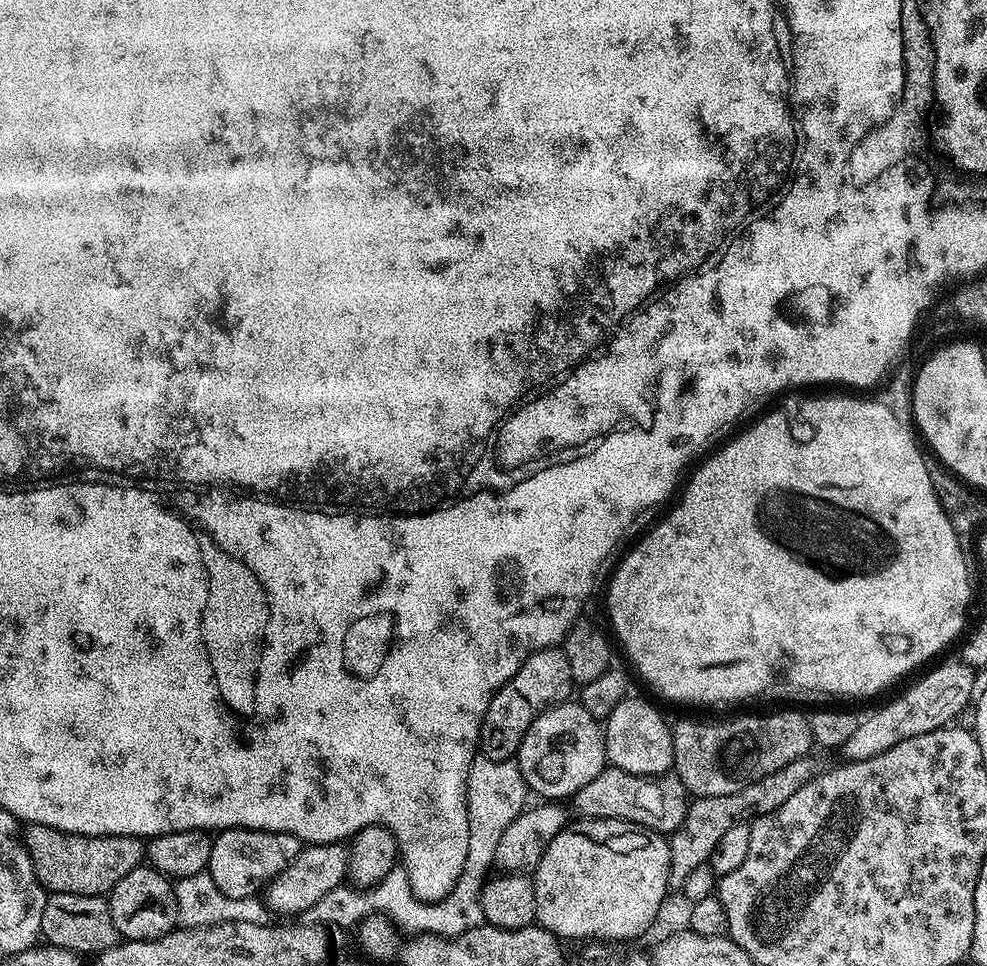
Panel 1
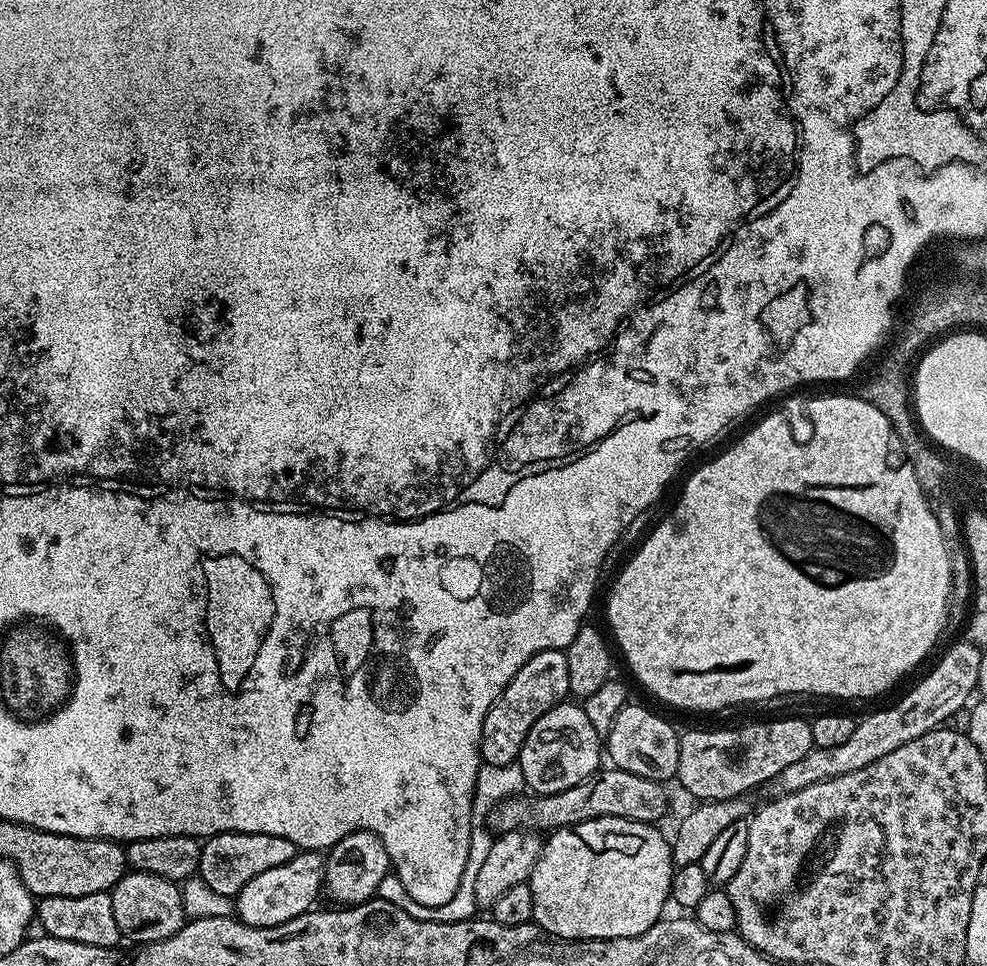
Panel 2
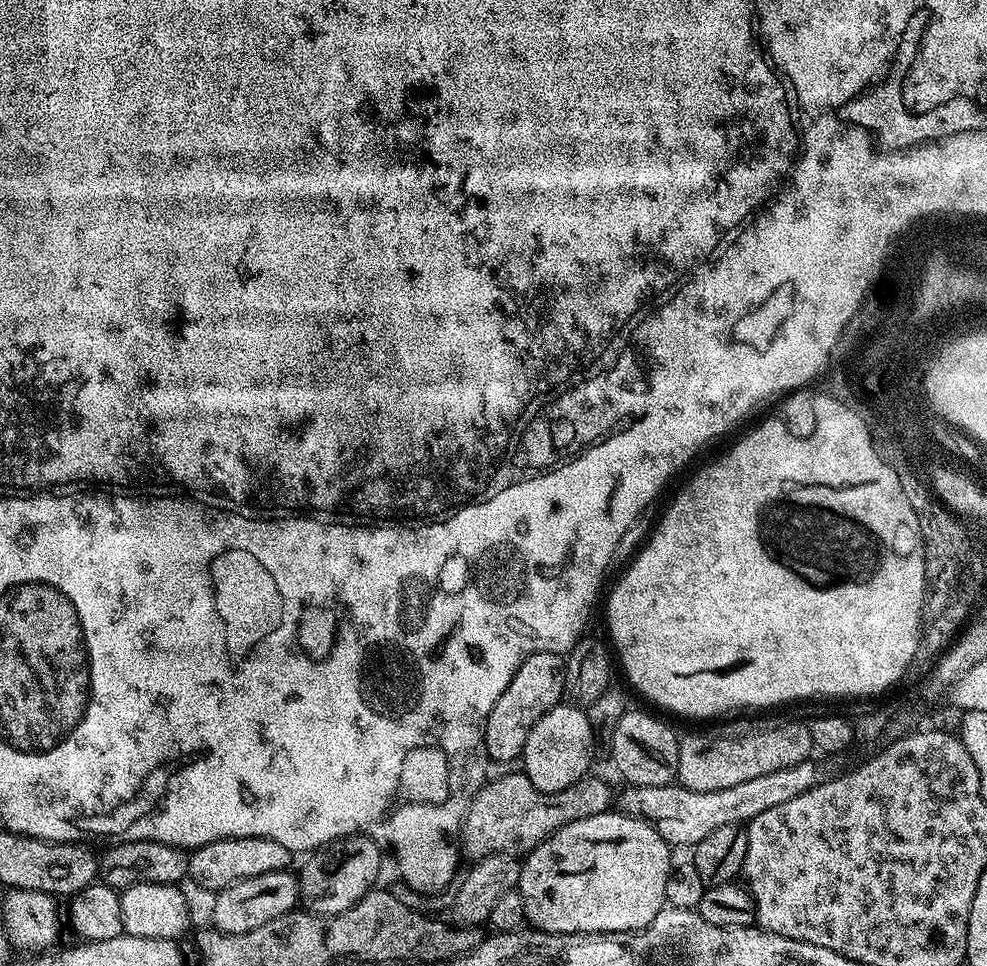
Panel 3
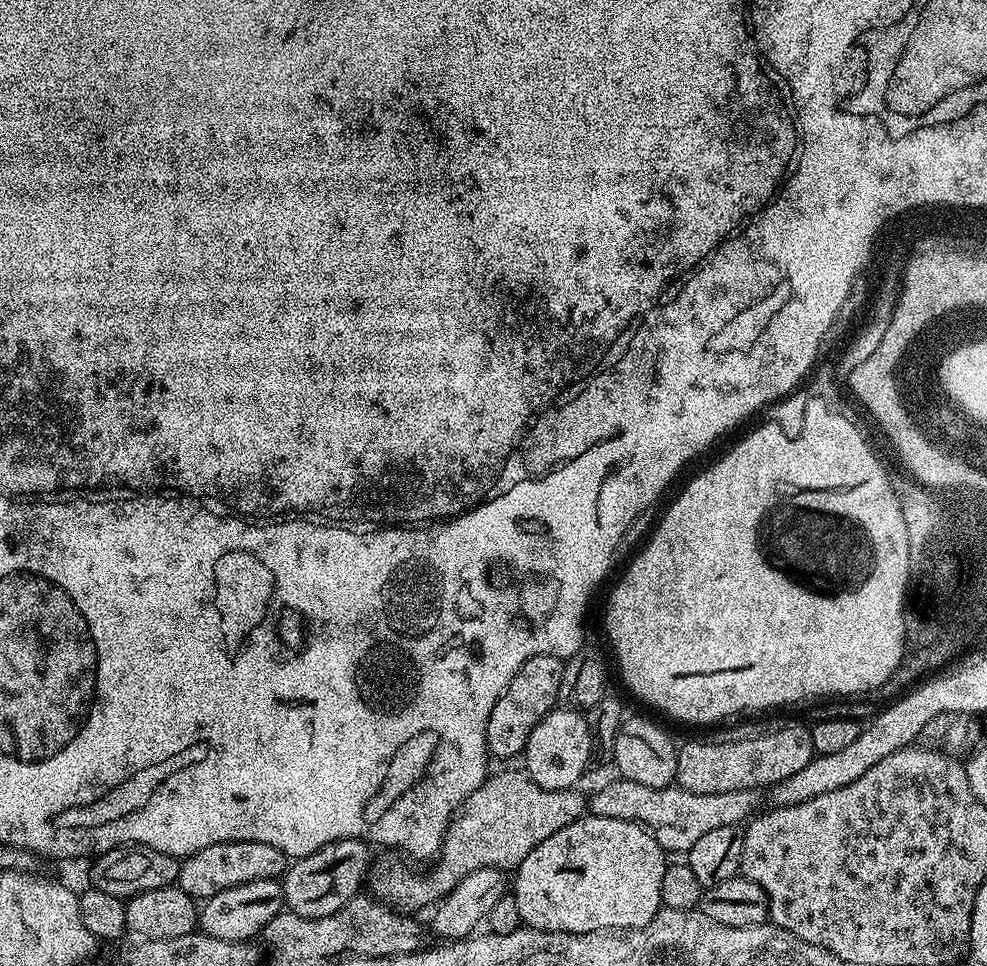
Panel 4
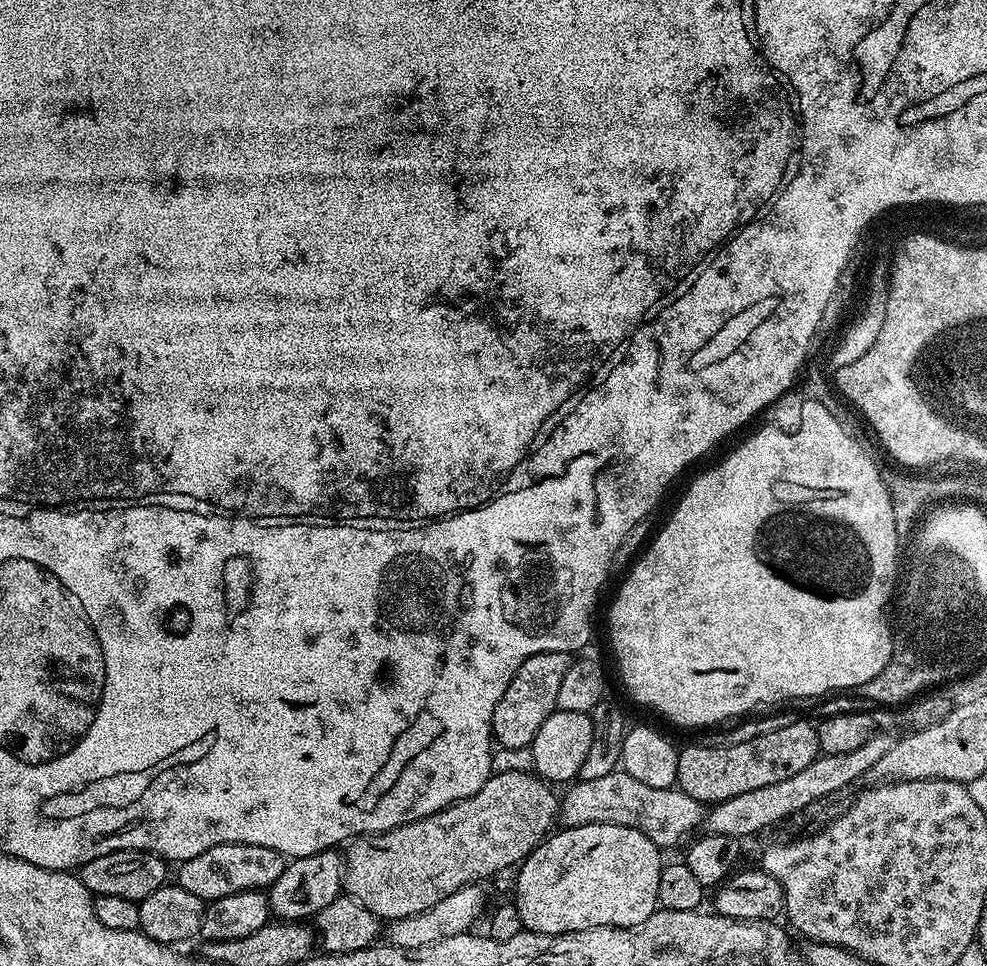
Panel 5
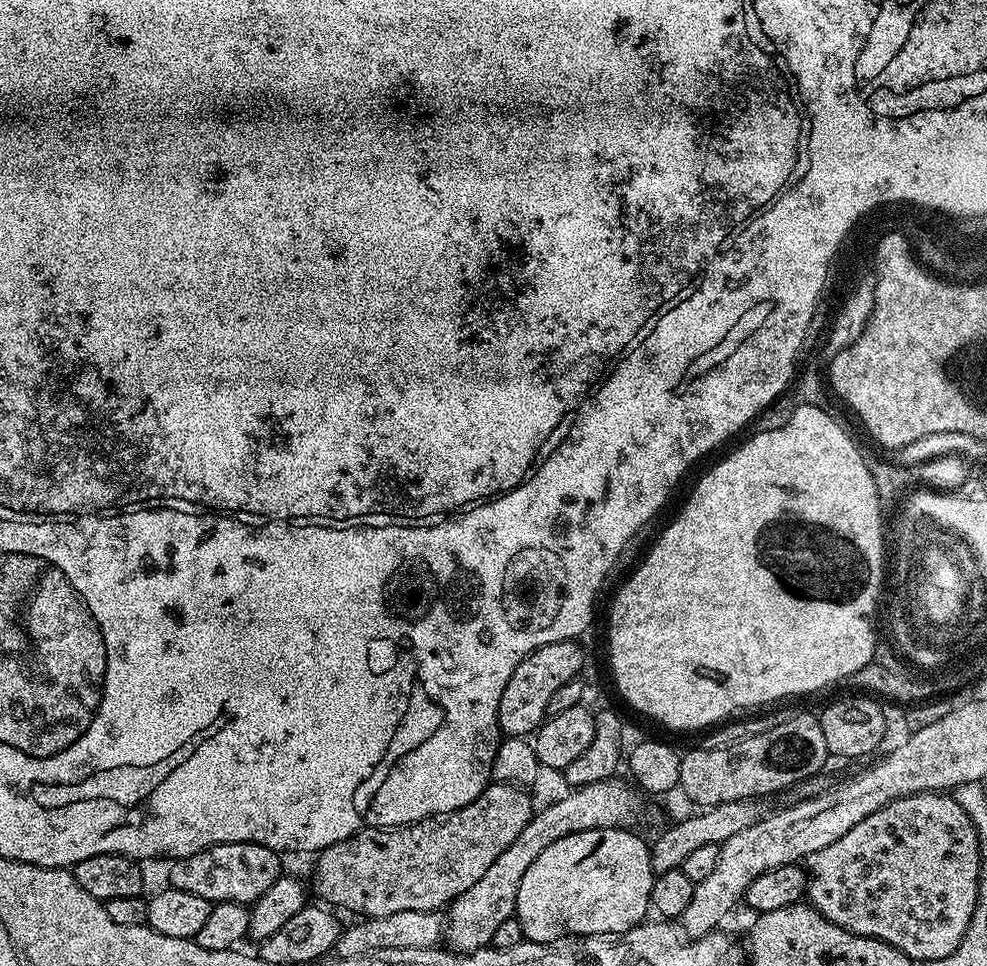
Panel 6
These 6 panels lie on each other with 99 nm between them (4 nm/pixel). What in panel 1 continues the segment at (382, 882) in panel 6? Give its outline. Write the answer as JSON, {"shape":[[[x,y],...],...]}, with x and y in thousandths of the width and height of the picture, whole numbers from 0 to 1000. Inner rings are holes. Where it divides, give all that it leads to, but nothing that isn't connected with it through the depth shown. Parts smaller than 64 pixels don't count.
{"shape":[[[614,793],[606,801],[606,805],[602,805],[602,810],[594,810],[594,814],[590,814],[590,818],[584,820],[582,831],[588,840],[587,844],[598,849],[633,849],[635,853],[647,853],[649,857],[656,857],[658,861],[680,863],[687,855],[691,855],[691,847],[695,847],[699,821],[684,801],[666,804],[647,803],[629,795]]]}

